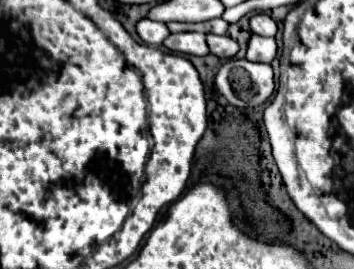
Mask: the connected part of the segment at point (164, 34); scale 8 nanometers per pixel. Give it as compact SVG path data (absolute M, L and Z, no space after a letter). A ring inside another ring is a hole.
M150 18L140 20L140 22L136 24L136 30L138 30L138 36L140 36L146 44L150 44L150 46L160 46L160 44L170 36L170 32L168 32L168 28L166 28L164 22L154 22L154 20L150 20Z

